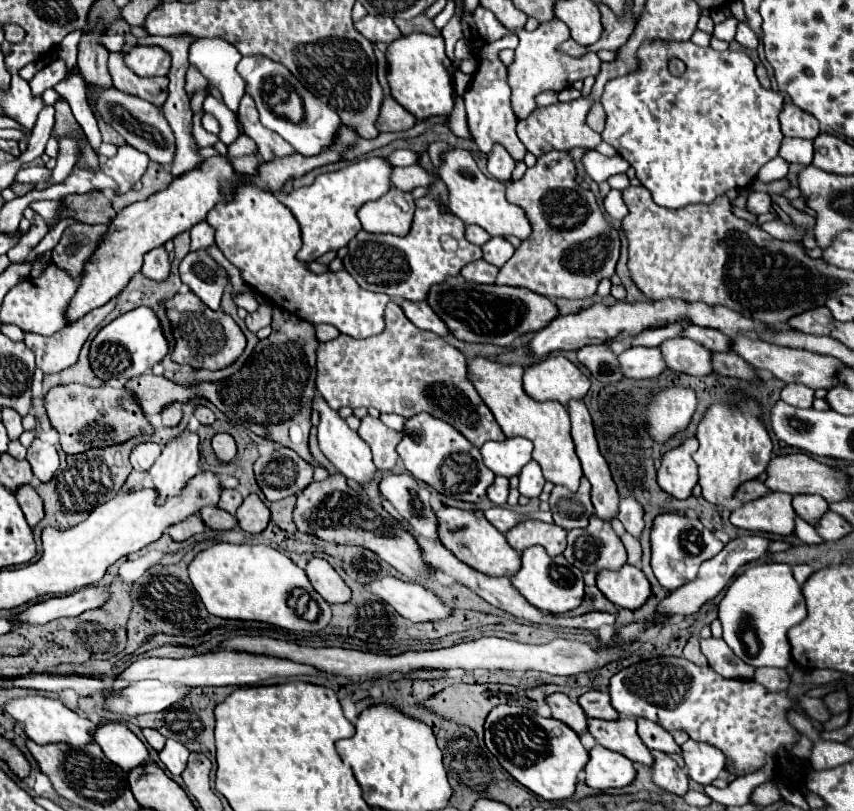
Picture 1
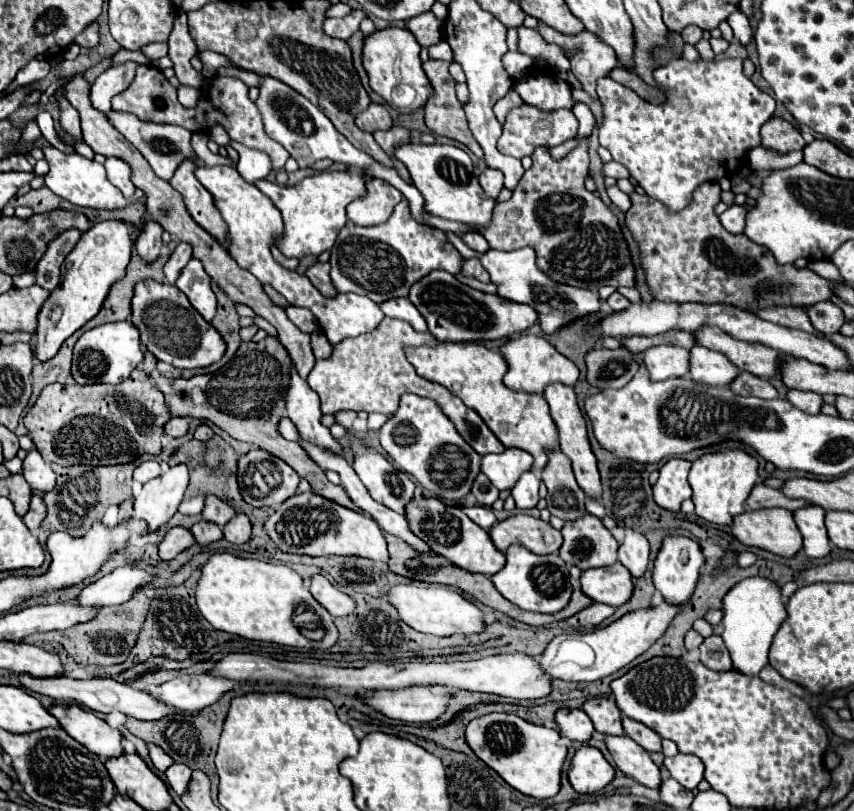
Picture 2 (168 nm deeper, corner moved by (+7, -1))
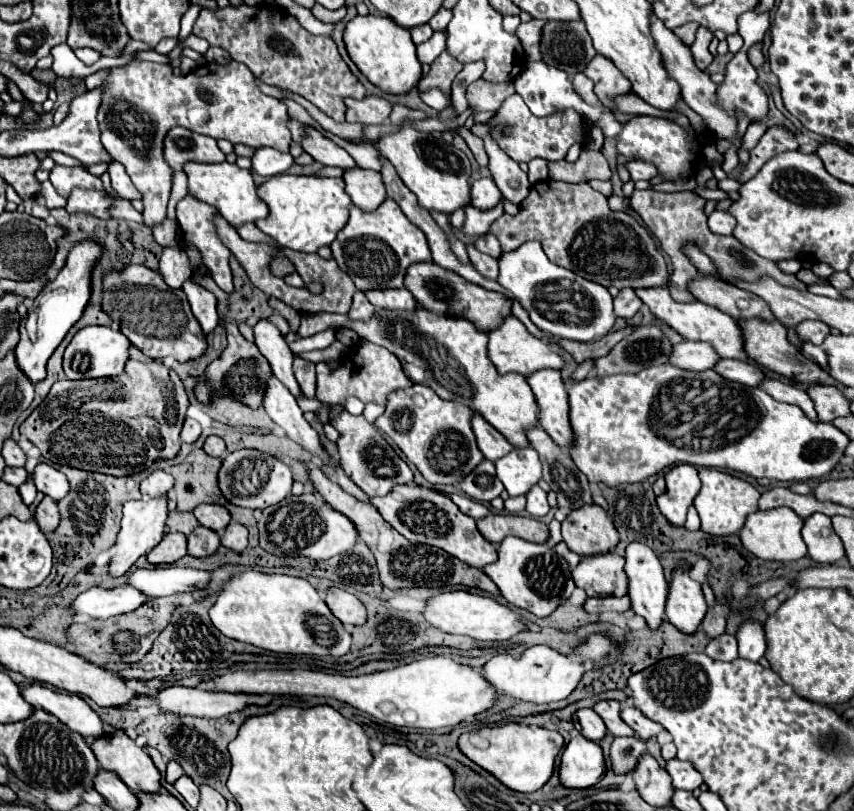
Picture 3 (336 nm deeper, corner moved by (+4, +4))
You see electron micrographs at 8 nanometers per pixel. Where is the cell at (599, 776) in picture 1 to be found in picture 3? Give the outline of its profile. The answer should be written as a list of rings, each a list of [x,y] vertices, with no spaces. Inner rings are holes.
[[[575,735],[567,743],[559,765],[559,779],[565,787],[593,787],[603,779],[605,771],[605,757],[599,743],[589,741],[583,735]]]

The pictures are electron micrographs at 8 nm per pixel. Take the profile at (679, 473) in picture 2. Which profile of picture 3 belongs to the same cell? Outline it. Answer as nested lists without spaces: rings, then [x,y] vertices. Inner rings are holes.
[[[679,463],[665,473],[667,491],[657,497],[661,513],[673,525],[683,525],[687,517],[687,507],[693,503],[695,495],[701,489],[697,469],[689,463]]]

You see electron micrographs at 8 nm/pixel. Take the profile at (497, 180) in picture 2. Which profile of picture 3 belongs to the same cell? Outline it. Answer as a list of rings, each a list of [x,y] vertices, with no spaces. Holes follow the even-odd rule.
[[[483,177],[473,181],[471,187],[471,205],[477,209],[491,209],[501,201],[501,191],[495,187],[495,181],[491,177]]]

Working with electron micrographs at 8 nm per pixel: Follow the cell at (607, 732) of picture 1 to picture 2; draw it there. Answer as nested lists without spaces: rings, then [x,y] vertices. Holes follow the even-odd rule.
[[[606,736],[606,746],[616,762],[616,766],[636,782],[646,788],[658,790],[662,776],[660,768],[652,762],[650,754],[638,746],[630,736]]]

